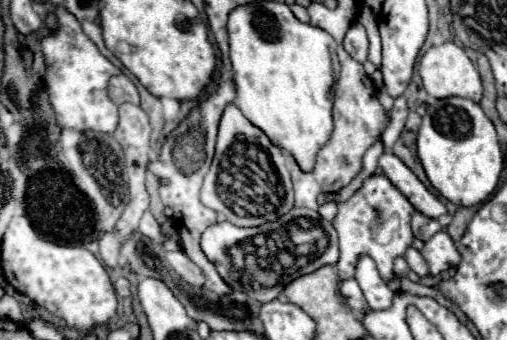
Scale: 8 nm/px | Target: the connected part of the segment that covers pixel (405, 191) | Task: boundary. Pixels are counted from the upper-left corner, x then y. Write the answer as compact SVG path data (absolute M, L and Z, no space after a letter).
M383 152L377 164L383 168L383 174L399 188L399 192L415 206L417 212L431 218L447 214L447 208L423 186L423 182L393 152Z

